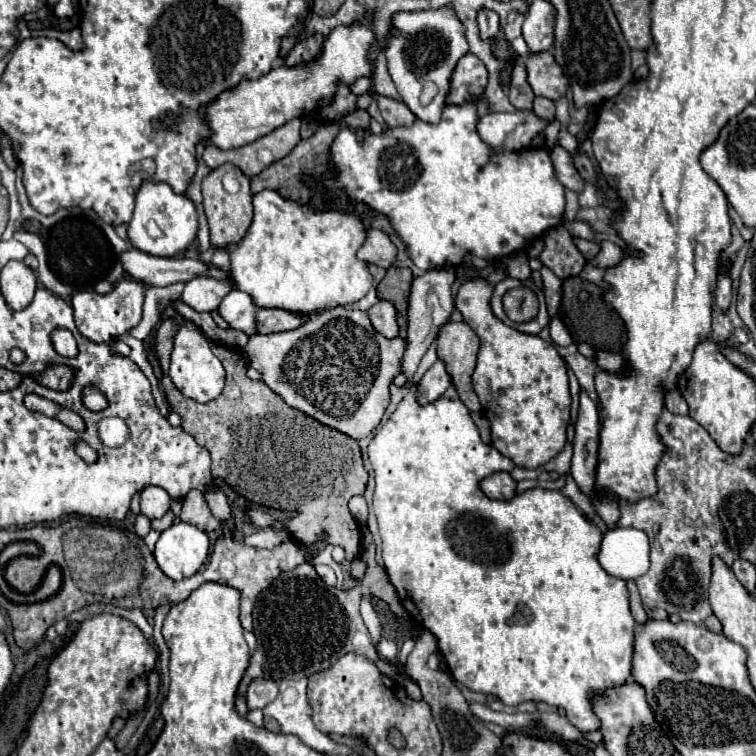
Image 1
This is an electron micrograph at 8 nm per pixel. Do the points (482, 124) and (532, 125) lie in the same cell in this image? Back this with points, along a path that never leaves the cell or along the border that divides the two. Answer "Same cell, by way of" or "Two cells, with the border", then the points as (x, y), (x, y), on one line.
Same cell, by way of (497, 128), (528, 117)

